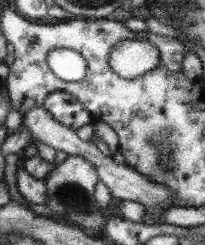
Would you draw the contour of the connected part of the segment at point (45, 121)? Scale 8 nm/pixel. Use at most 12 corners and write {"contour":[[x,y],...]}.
{"contour":[[44,107],[22,113],[22,127],[44,145],[82,155],[114,201],[170,207],[170,187],[138,175],[82,141]]}

